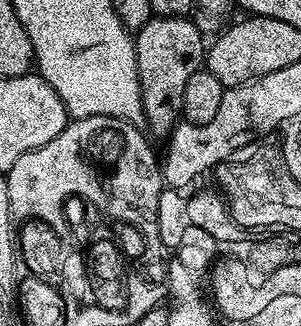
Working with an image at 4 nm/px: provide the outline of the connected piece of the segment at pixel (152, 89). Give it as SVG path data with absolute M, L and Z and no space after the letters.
M153 17L135 32L138 81L144 119L153 136L167 136L182 119L182 97L190 77L206 63L206 39L188 17Z

